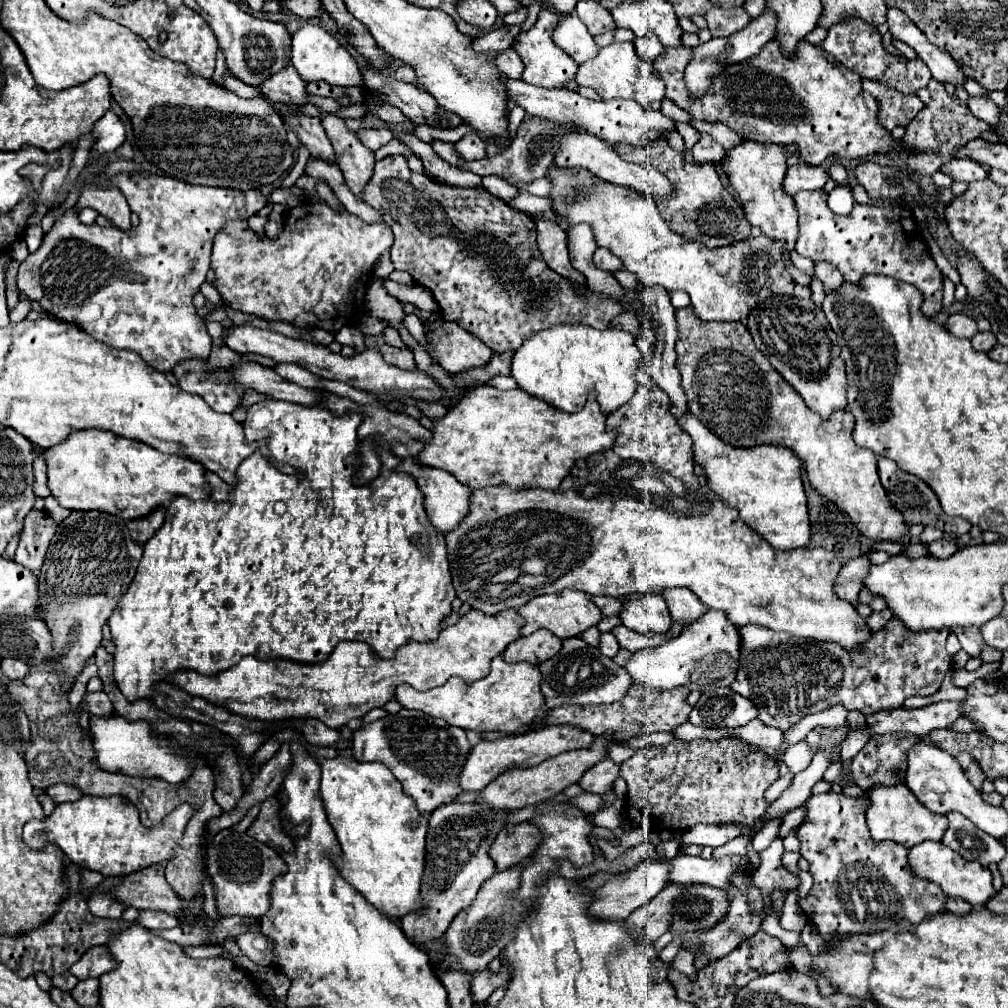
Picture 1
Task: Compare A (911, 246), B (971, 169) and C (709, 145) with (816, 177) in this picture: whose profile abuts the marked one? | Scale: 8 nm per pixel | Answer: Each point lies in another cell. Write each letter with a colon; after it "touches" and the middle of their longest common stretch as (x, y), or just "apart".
A: touches (807, 190)
B: apart
C: apart

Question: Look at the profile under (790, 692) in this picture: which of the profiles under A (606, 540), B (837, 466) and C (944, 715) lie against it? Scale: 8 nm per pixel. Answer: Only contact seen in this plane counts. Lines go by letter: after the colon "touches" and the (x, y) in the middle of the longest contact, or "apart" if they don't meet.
A: touches (835, 642)
B: apart
C: touches (883, 710)

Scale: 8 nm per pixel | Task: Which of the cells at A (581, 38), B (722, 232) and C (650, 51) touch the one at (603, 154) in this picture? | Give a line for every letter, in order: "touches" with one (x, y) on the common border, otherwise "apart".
A: apart
B: touches (646, 165)
C: apart

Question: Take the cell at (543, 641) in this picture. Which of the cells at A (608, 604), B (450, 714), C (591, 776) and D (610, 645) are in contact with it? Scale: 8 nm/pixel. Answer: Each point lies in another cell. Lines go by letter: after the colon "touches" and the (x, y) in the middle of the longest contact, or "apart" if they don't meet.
A: apart
B: touches (518, 661)
C: apart
D: apart

